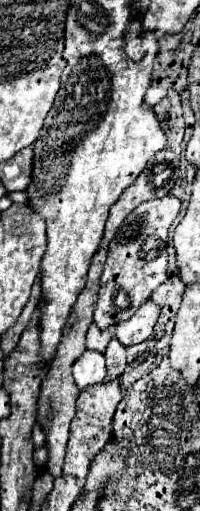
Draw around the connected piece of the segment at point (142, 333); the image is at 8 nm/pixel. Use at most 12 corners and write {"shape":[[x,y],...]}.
{"shape":[[149,299],[115,337],[125,347],[153,333],[159,307]]}

